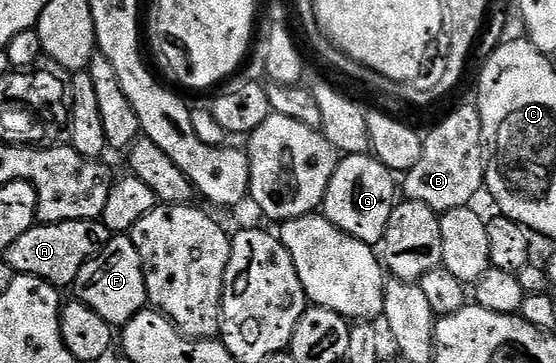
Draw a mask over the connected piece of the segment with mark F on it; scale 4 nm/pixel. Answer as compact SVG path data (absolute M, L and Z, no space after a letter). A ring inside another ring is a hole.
M113 236L98 254L90 259L78 272L74 283L75 297L86 304L106 324L113 328L122 328L149 305L148 293L146 292L146 280L142 260L138 256L138 248L134 248L131 237Z

